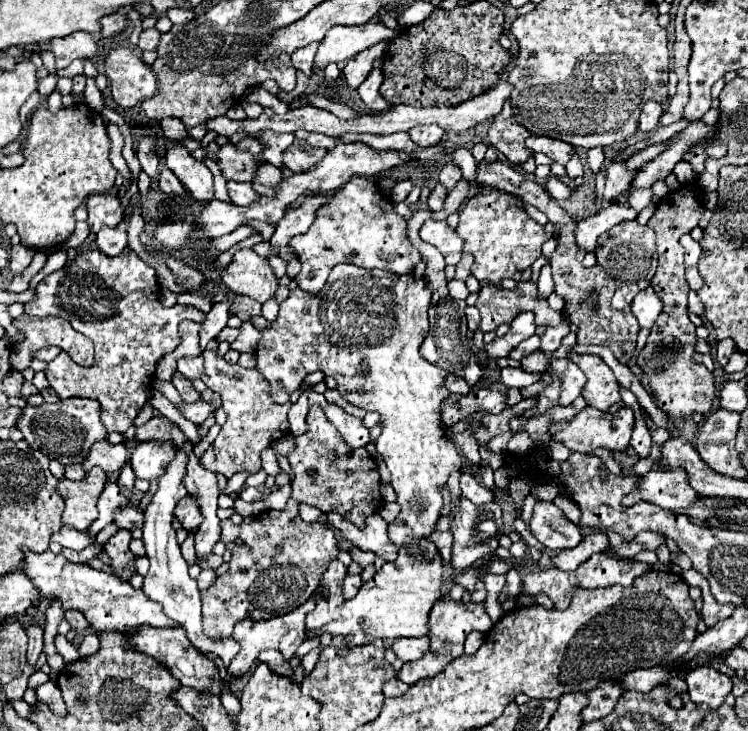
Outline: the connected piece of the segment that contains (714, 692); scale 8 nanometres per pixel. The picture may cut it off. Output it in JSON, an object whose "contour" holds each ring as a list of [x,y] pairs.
{"contour":[[[696,666],[694,670],[688,670],[684,674],[684,682],[692,702],[708,704],[712,708],[720,706],[726,694],[732,690],[732,680],[712,666]]]}

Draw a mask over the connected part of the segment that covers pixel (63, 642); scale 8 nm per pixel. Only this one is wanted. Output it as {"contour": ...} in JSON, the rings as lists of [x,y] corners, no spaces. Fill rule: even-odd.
{"contour":[[[58,634],[56,640],[54,640],[54,644],[56,644],[56,650],[64,656],[66,662],[74,662],[74,660],[78,660],[78,648],[76,648],[72,642],[68,642],[66,636]]]}

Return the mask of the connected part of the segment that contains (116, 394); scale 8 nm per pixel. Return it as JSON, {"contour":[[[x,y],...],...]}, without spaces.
{"contour":[[[126,246],[114,258],[98,250],[82,250],[64,268],[44,278],[44,282],[36,286],[34,300],[24,304],[24,312],[30,316],[60,316],[68,320],[76,332],[92,338],[96,346],[96,362],[92,368],[84,370],[76,366],[72,358],[62,352],[46,364],[44,374],[60,400],[74,396],[98,400],[100,420],[108,432],[124,434],[132,426],[150,396],[156,362],[180,344],[178,324],[182,320],[204,320],[204,314],[194,306],[162,306],[158,292],[156,270]]]}

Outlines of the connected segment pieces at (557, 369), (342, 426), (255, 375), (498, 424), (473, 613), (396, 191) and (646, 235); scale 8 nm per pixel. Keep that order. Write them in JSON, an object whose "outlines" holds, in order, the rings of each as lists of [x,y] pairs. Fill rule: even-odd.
{"outlines":[[[[566,358],[552,360],[550,370],[556,378],[560,378],[560,384],[562,384],[558,404],[570,406],[580,396],[580,390],[584,386],[584,374],[580,374],[580,368],[574,362],[568,362]]],[[[311,391],[308,396],[309,405],[318,404],[324,410],[327,418],[341,433],[344,441],[352,448],[365,447],[371,442],[369,429],[361,419],[350,416],[334,404],[328,404],[323,394]]],[[[208,342],[206,350],[202,352],[204,358],[204,374],[200,376],[202,382],[220,394],[222,408],[228,414],[228,422],[222,426],[218,438],[208,446],[208,450],[200,458],[200,466],[214,474],[222,474],[232,478],[236,472],[254,474],[260,470],[260,452],[268,448],[272,442],[288,434],[288,408],[286,404],[276,404],[270,400],[268,380],[256,368],[242,368],[240,364],[228,364],[224,358],[216,354],[218,342]],[[252,416],[252,420],[250,420]]],[[[526,398],[526,400],[522,400],[522,402],[518,402],[516,406],[512,406],[512,408],[504,408],[500,414],[474,414],[474,416],[470,416],[472,420],[480,420],[480,422],[484,422],[486,426],[484,428],[478,428],[476,430],[476,438],[478,438],[478,442],[480,444],[486,444],[490,438],[494,438],[494,436],[498,436],[498,434],[502,434],[502,432],[508,432],[510,430],[510,426],[508,426],[508,422],[512,420],[512,418],[516,418],[516,416],[520,416],[526,408],[532,408],[536,402],[532,400],[532,398]]],[[[442,598],[442,602],[436,602],[436,606],[430,610],[430,618],[428,618],[428,636],[430,636],[430,652],[426,652],[420,660],[416,662],[406,662],[402,666],[402,670],[398,672],[398,678],[406,684],[416,684],[422,678],[434,678],[436,674],[440,674],[448,662],[452,662],[454,658],[464,654],[464,640],[470,632],[486,632],[492,628],[492,620],[484,610],[484,602],[474,604],[474,602],[454,602],[452,598]]],[[[400,180],[400,182],[392,188],[392,192],[390,192],[392,202],[402,202],[402,200],[406,200],[406,196],[410,194],[412,188],[414,188],[414,184],[412,184],[410,180]]],[[[620,222],[620,224],[616,224],[614,228],[610,228],[608,232],[604,232],[598,238],[596,260],[616,280],[616,294],[612,298],[612,308],[628,310],[634,296],[640,290],[644,290],[644,286],[650,286],[652,276],[656,272],[654,230],[648,228],[648,226],[640,226],[638,222]]]]}

